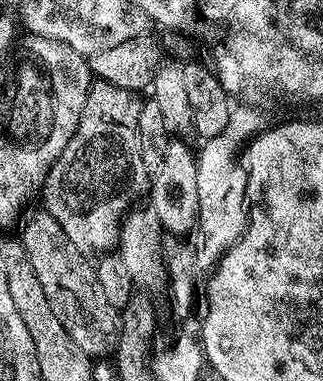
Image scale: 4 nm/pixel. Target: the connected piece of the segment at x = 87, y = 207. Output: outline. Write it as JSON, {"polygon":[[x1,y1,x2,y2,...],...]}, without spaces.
{"polygon":[[94,80,90,84,85,106,81,108,81,121,75,135,71,135,59,157,53,161,45,176,45,184,39,190,39,197,45,200,44,212,49,213,59,227,63,227,63,235,67,235,67,239,71,239,74,247,83,254,105,255,118,248,121,222,130,208,129,197,137,197,140,193,142,196,150,184,150,174,145,174,145,165,133,146,133,140,139,137,137,128,142,106,137,97,134,90]]}

